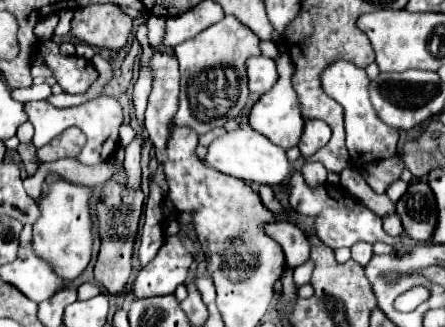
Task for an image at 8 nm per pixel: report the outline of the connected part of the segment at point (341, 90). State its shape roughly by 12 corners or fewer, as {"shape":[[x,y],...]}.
{"shape":[[351,62],[323,72],[345,110],[355,166],[395,154],[399,130],[379,120],[369,78]]}

